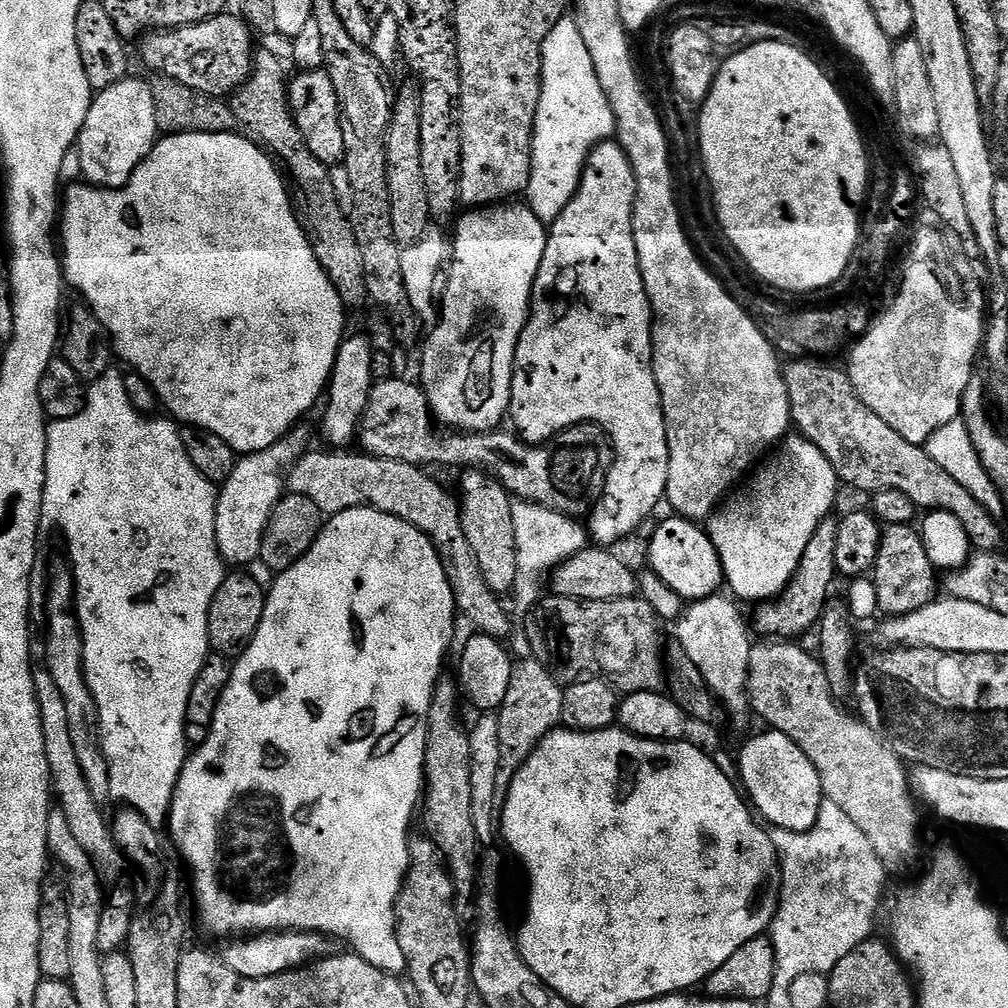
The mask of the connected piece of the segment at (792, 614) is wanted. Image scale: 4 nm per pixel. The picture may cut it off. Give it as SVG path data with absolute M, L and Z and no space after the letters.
M835 519L821 520L818 530L806 542L806 554L799 562L799 570L792 583L777 597L776 601L761 605L756 618L752 620L753 629L764 638L796 640L800 635L819 623L820 616L830 598L830 586L838 573L834 554L838 543L838 523Z

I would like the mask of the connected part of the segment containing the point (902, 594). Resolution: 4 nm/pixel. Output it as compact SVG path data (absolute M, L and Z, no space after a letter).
M890 524L882 532L876 567L870 579L876 586L878 609L889 617L905 616L907 612L922 610L937 599L937 569L926 554L925 544L921 542L919 531L909 524Z

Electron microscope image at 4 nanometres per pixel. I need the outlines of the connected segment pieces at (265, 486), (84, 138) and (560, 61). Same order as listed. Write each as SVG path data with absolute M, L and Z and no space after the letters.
M297 426L287 432L274 446L261 452L241 455L234 474L219 485L216 498L216 537L220 554L232 566L247 566L260 558L264 531L276 508L286 495L286 473L309 451L308 432Z
M127 76L94 97L76 143L83 179L93 187L123 188L159 139L152 84Z
M565 18L557 22L542 46L542 59L542 90L532 135L532 173L526 189L526 203L534 210L534 214L538 214L540 220L551 222L558 218L558 214L562 214L562 210L566 210L574 198L592 149L613 139L616 119L598 82L594 62L590 62L590 50L586 50L586 42L582 42L582 34L575 19Z

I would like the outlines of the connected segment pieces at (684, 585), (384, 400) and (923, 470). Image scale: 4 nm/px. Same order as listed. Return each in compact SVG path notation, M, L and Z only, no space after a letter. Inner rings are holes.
M669 516L654 532L648 546L651 571L657 572L685 602L705 600L725 587L724 567L707 531L695 521Z
M395 379L376 382L372 387L372 399L365 411L364 419L360 423L358 431L358 444L367 455L377 456L383 460L397 460L398 462L410 462L421 466L428 464L449 464L459 470L483 470L489 476L499 480L509 494L518 500L530 500L534 504L545 504L548 501L548 484L546 484L546 454L544 446L527 444L519 435L511 431L493 430L491 432L461 432L453 431L452 436L439 436L436 433L437 425L434 423L432 407L428 405L428 399L419 383L411 379Z
M800 358L784 368L784 381L792 407L795 431L805 436L834 466L837 481L849 484L860 492L875 494L882 490L898 490L914 502L917 509L928 512L949 512L962 522L973 549L982 552L1000 552L1004 544L1001 521L991 516L982 502L970 494L934 458L927 447L906 442L898 430L890 430L854 390L847 371L827 368L824 362L809 362Z

